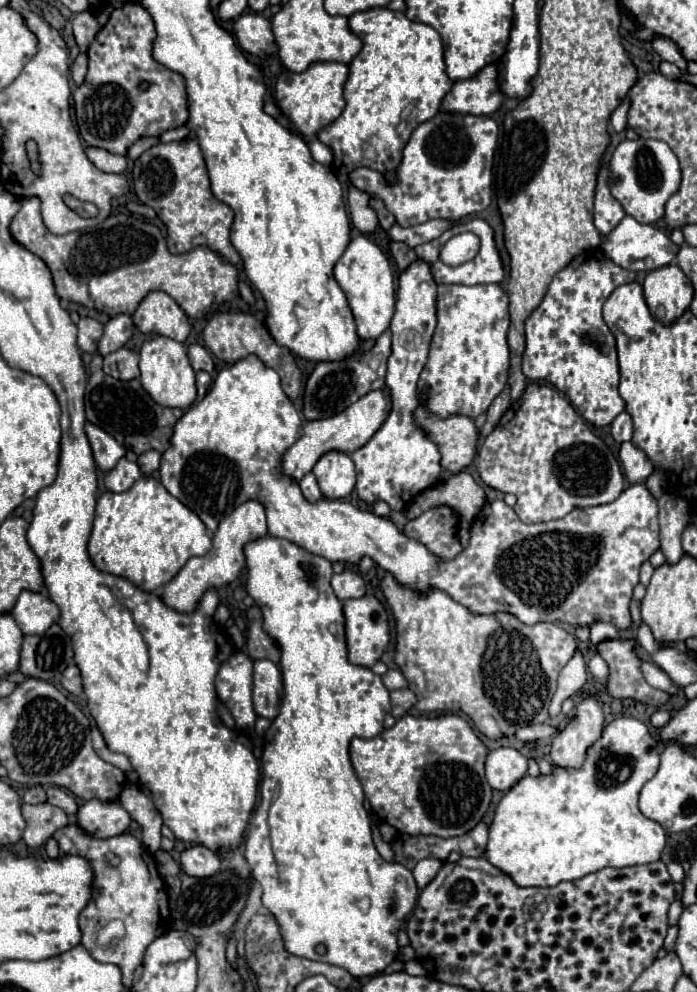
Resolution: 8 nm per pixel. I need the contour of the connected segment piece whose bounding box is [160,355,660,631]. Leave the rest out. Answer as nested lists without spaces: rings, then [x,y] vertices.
[[[248,355],[228,367],[224,367],[206,397],[192,405],[182,419],[176,423],[170,447],[162,455],[160,481],[170,495],[186,503],[208,531],[216,531],[218,523],[228,517],[240,503],[248,499],[260,499],[266,505],[268,534],[328,559],[330,563],[350,563],[358,565],[362,557],[370,557],[384,571],[392,573],[394,579],[420,593],[428,595],[434,589],[444,591],[456,603],[468,607],[474,615],[492,615],[492,613],[512,613],[522,623],[534,625],[538,621],[550,623],[568,623],[576,627],[590,627],[596,621],[610,621],[620,631],[632,627],[630,617],[630,597],[632,589],[638,585],[638,575],[642,563],[646,563],[658,549],[658,505],[656,499],[648,493],[646,485],[630,485],[622,495],[606,505],[582,507],[568,513],[564,519],[526,525],[518,519],[512,507],[502,499],[486,501],[482,509],[488,509],[484,515],[478,515],[470,527],[470,541],[464,551],[452,561],[444,561],[438,555],[430,553],[420,541],[406,537],[390,519],[376,517],[370,511],[360,511],[348,501],[316,501],[308,503],[300,487],[292,487],[288,477],[280,475],[280,457],[282,453],[302,437],[302,421],[294,409],[290,397],[282,391],[280,377],[272,367],[266,367],[256,355]]]

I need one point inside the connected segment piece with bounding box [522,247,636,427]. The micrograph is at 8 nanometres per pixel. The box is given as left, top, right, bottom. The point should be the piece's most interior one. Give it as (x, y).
(568, 345)

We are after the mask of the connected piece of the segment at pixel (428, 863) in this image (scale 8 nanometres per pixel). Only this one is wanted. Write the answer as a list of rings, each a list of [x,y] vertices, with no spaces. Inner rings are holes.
[[[422,859],[416,867],[414,867],[414,879],[416,879],[416,885],[420,887],[420,889],[424,889],[430,881],[432,881],[432,877],[438,873],[438,869],[442,867],[442,861],[438,861],[438,859]]]

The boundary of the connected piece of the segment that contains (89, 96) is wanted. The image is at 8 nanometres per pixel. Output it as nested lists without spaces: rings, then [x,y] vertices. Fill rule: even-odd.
[[[128,1],[122,9],[116,9],[110,15],[108,23],[98,31],[96,39],[88,49],[86,81],[72,93],[78,133],[88,147],[98,147],[98,149],[106,149],[108,153],[126,155],[136,139],[148,135],[160,137],[164,131],[180,127],[188,121],[188,95],[186,95],[184,77],[176,71],[170,71],[168,67],[164,67],[154,59],[152,55],[154,41],[156,41],[156,27],[152,23],[152,17],[140,3],[134,1]],[[140,81],[150,83],[148,91],[142,91],[138,87]]]

